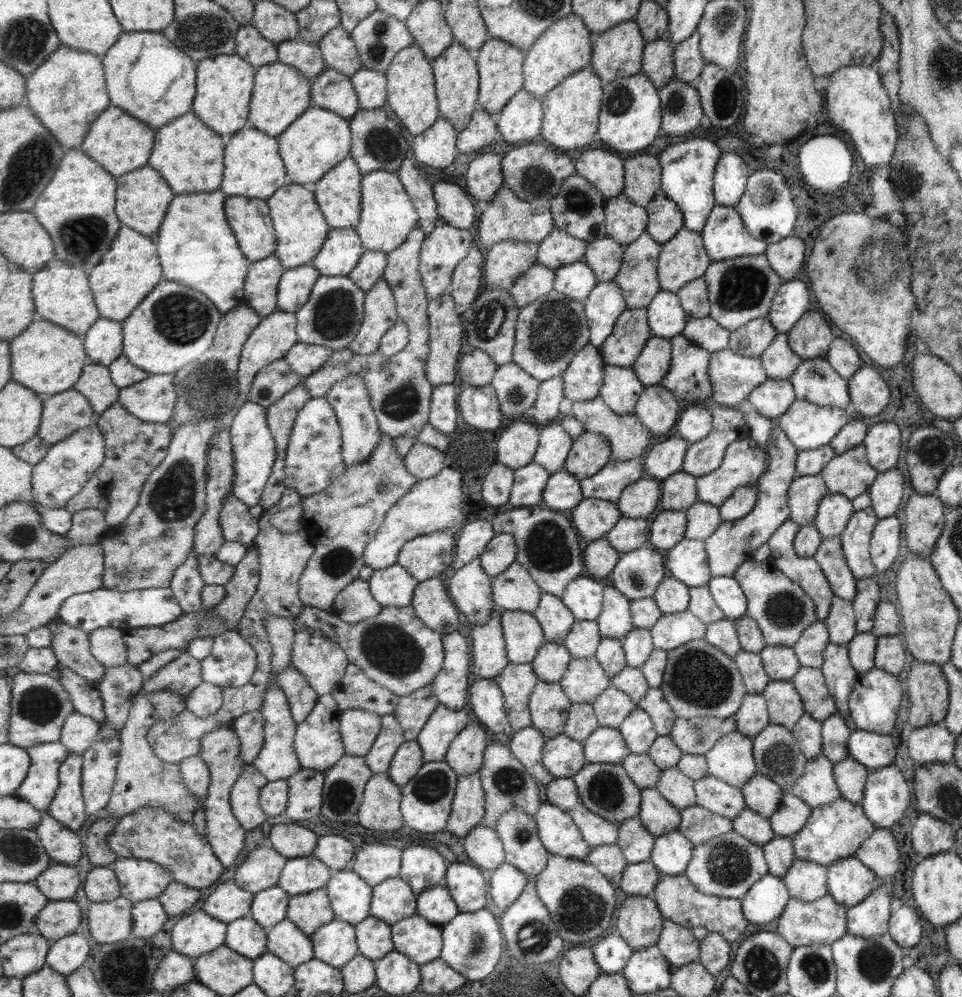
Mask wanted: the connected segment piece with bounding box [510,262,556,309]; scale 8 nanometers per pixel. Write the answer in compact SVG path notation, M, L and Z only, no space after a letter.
M537 262L517 279L510 293L522 309L549 294L554 289L555 282L556 269Z

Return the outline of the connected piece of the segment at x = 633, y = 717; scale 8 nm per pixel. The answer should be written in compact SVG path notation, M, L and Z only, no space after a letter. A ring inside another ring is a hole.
M638 706L618 729L633 754L648 754L659 735L652 715Z

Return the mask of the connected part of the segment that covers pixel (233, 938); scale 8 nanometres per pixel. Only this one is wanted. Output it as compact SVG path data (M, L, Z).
M253 916L228 923L226 945L255 961L268 952L268 929Z

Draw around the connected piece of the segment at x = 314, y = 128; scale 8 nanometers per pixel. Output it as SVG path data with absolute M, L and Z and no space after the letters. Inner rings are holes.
M315 104L309 107L278 139L289 181L310 187L352 154L353 132L350 119Z

